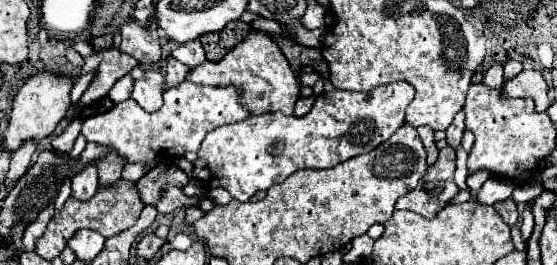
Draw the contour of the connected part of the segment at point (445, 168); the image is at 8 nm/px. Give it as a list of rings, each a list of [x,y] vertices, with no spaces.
[[[446,147],[440,151],[438,161],[428,167],[426,177],[422,177],[416,189],[396,201],[396,209],[414,211],[426,219],[434,219],[460,191],[454,183],[454,169],[456,153],[452,147]]]

